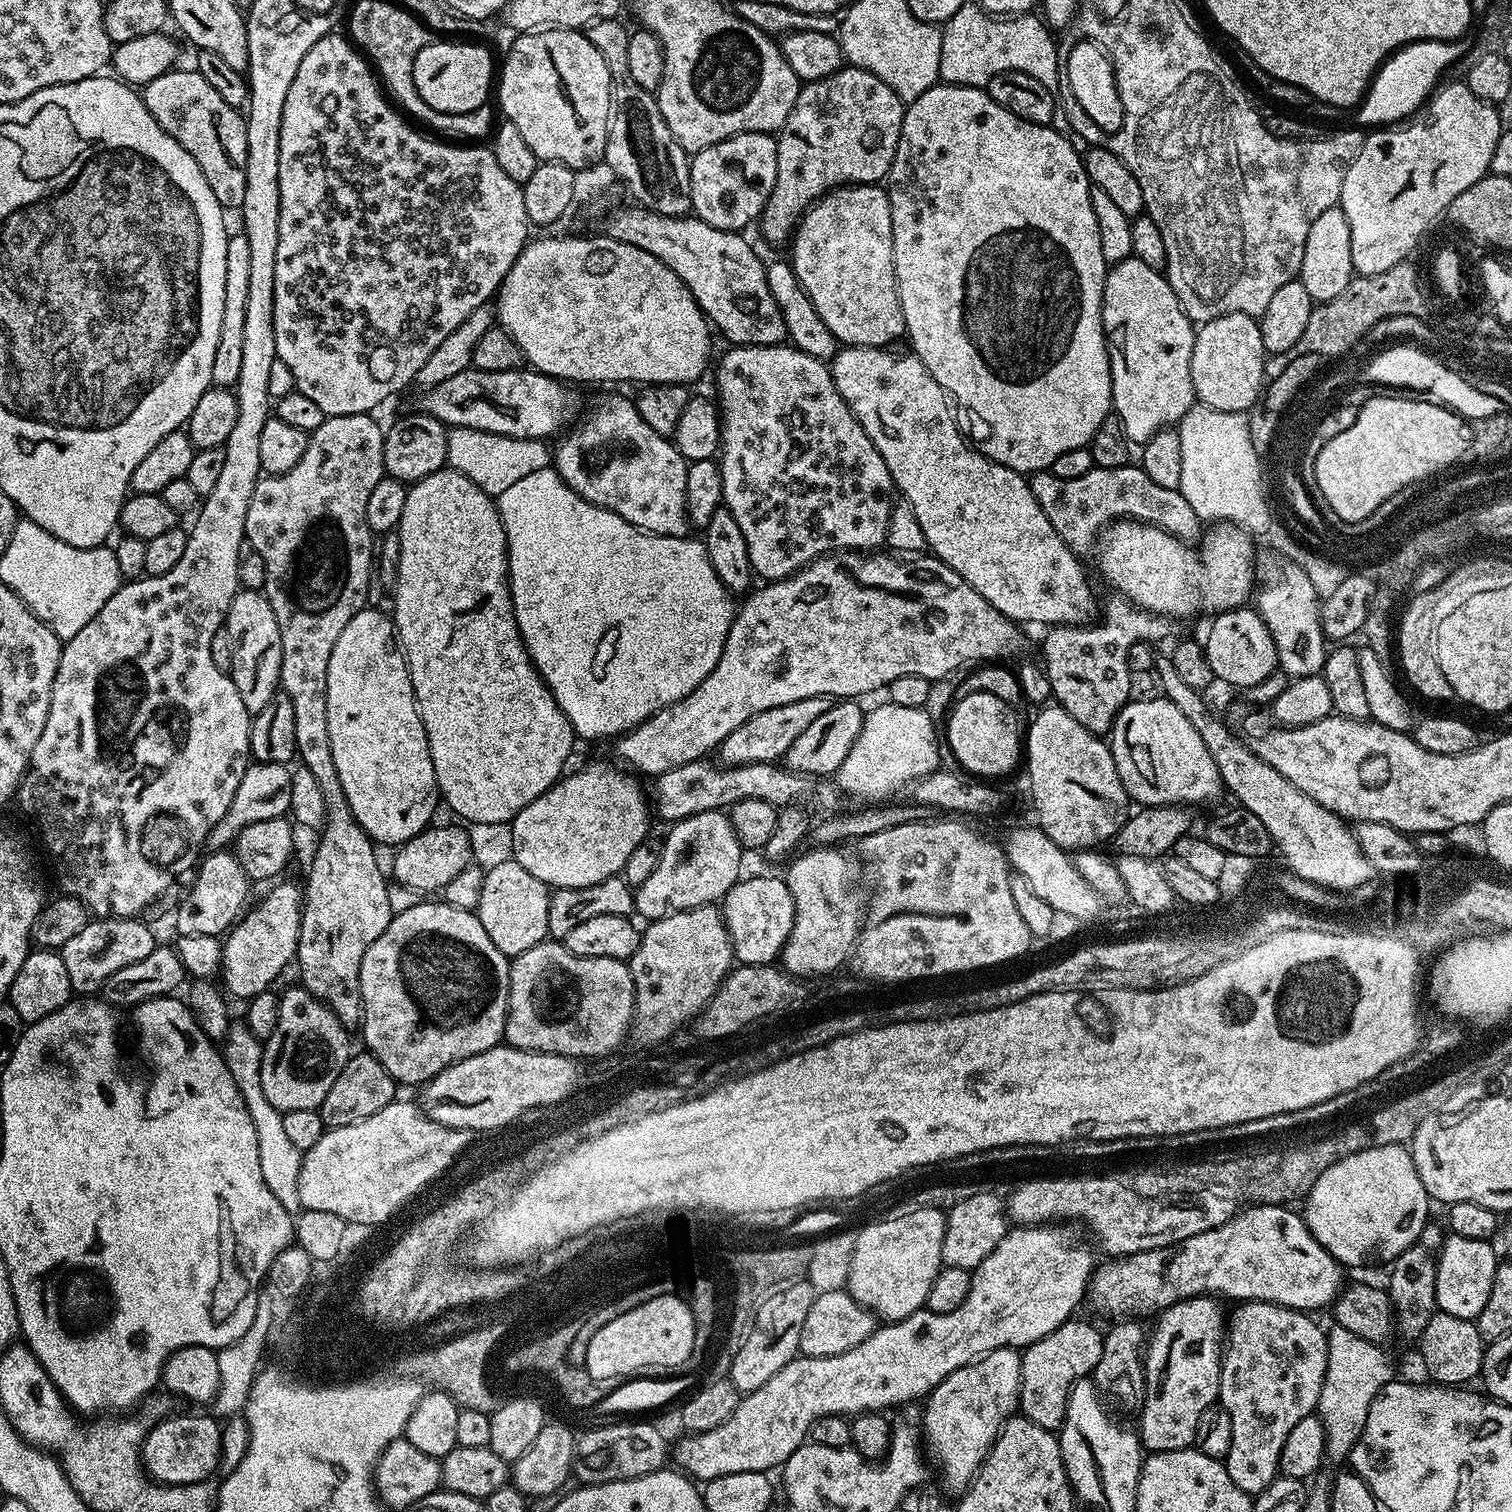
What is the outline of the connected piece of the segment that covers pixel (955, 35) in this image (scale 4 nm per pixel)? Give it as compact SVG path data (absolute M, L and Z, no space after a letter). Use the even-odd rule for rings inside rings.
M965 2L943 25L939 79L945 84L984 88L990 78L1003 72L1025 72L1038 78L1046 90L1059 93L1060 86L1062 88L1062 60L1056 57L1056 44L1052 37L1053 33L1039 15L995 18ZM988 43L1002 44L1006 52L1000 53L996 60L982 60L988 52Z

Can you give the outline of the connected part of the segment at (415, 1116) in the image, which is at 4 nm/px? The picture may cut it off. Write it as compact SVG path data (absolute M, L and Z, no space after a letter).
M397 1098L382 1106L378 1114L370 1114L370 1118L324 1131L322 1138L318 1138L318 1142L314 1142L314 1146L303 1153L300 1179L296 1181L294 1191L300 1195L301 1205L310 1210L330 1210L330 1214L344 1212L341 1218L359 1222L379 1215L388 1216L396 1204L400 1204L400 1200L424 1184L433 1173L447 1173L451 1164L463 1154L472 1136L469 1129L448 1128L429 1113L427 1116L418 1105Z

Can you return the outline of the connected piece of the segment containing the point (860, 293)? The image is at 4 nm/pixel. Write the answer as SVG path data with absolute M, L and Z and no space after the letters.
M848 184L831 189L803 213L795 236L790 255L792 271L800 279L800 286L810 298L814 310L818 310L822 322L826 322L841 345L884 348L891 340L905 335L892 253L892 211L888 193L883 187L876 184Z

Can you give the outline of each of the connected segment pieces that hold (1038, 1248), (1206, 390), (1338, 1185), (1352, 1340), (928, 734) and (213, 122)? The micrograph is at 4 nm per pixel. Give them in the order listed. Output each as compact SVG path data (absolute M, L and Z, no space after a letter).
M1062 1226L1013 1227L995 1250L974 1269L972 1289L966 1302L962 1302L962 1306L950 1314L921 1310L905 1320L885 1323L885 1328L879 1327L873 1331L857 1348L851 1348L849 1352L838 1356L797 1355L786 1366L782 1366L782 1370L778 1370L770 1382L765 1383L768 1388L761 1386L764 1392L768 1392L768 1424L772 1424L772 1444L768 1444L768 1436L760 1432L760 1396L749 1392L736 1405L726 1423L689 1439L692 1440L688 1444L688 1456L692 1459L691 1475L697 1481L707 1482L726 1474L767 1473L768 1468L775 1464L776 1467L784 1465L790 1454L794 1454L794 1450L805 1443L808 1427L818 1418L885 1410L891 1404L904 1404L919 1396L927 1397L954 1370L971 1364L996 1348L1007 1346L1023 1350L1050 1334L1075 1313L1072 1311L1079 1306L1084 1291L1089 1291L1094 1276L1091 1250L1070 1229L1058 1227Z
M1226 314L1207 324L1199 325L1196 332L1196 341L1192 347L1192 361L1190 362L1190 374L1192 375L1192 390L1195 399L1205 408L1214 412L1242 412L1247 413L1252 403L1259 401L1262 396L1264 378L1264 343L1257 317L1246 314Z
M1388 1142L1378 1151L1330 1169L1305 1204L1302 1215L1313 1238L1344 1266L1364 1264L1375 1252L1380 1260L1395 1260L1419 1240L1430 1220L1428 1191L1422 1186L1411 1151L1400 1142Z
M1332 1326L1327 1329L1327 1333L1328 1369L1320 1391L1318 1415L1328 1434L1328 1452L1347 1454L1360 1441L1374 1398L1387 1384L1393 1383L1394 1364L1388 1361L1381 1345L1372 1344L1366 1338L1358 1338L1358 1334L1350 1334L1350 1330Z
M881 702L873 712L869 711L865 715L862 730L854 746L850 746L850 754L846 754L842 766L834 774L835 783L839 784L841 790L849 797L856 798L856 796L888 796L891 792L898 791L903 784L911 785L924 779L941 767L936 728L937 725L925 714L923 708L894 706Z
M195 70L162 73L149 84L143 85L142 99L164 133L173 136L192 155L194 162L198 162L202 174L206 174L206 182L210 182L210 190L214 190L214 198L221 202L241 202L245 197L247 158L247 130L241 113L231 108L222 98L222 94L218 94L218 90L214 90L214 86L210 86L210 82L206 82L206 78L202 78L202 74Z

